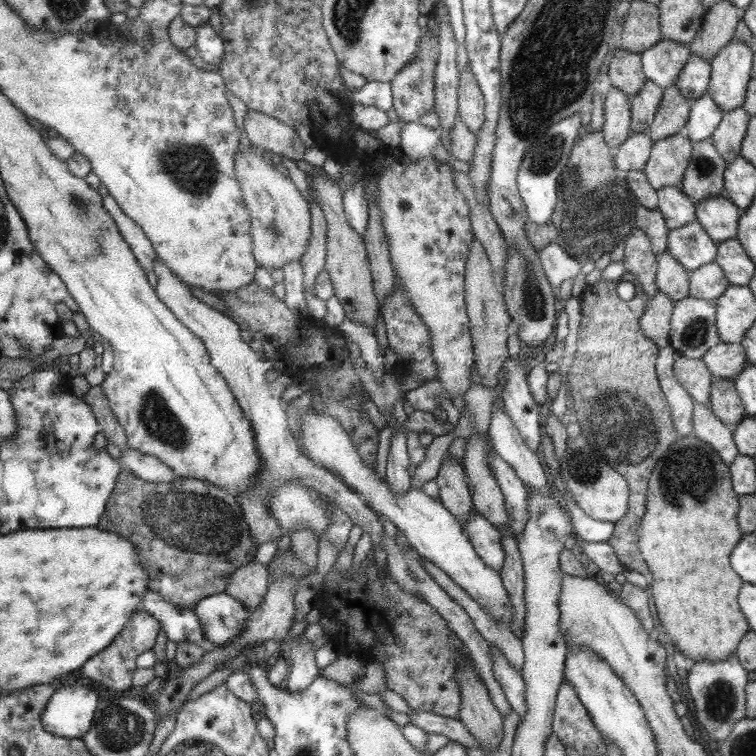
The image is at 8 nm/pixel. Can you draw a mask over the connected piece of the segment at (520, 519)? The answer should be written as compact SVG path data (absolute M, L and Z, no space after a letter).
M495 450L489 452L489 464L492 464L492 471L494 475L496 475L497 483L500 485L501 491L505 495L505 504L510 512L510 518L513 518L513 522L510 523L509 528L511 528L513 534L520 536L524 532L528 518L530 518L527 511L527 487L522 480L518 478L515 470Z

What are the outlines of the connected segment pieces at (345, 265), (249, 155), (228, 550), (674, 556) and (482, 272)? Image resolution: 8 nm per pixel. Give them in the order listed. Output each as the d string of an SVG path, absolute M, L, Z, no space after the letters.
M320 175L308 177L308 185L316 191L317 201L327 220L327 255L324 271L330 275L334 296L340 301L347 319L363 324L375 333L380 302L377 300L376 287L373 285L372 266L369 265L364 237L356 232L349 220L346 220L347 216L344 216L340 186Z
M253 149L236 153L235 171L244 202L252 216L252 238L256 262L268 272L299 262L309 249L313 238L313 211L306 192L294 184L290 175L278 168L272 159L256 155Z
M122 468L120 478L117 480L117 486L114 487L113 494L110 495L109 504L106 507L105 514L102 515L101 523L97 525L106 532L120 533L121 536L128 537L133 544L136 544L137 556L140 556L141 564L144 565L145 571L149 575L149 590L157 592L164 600L170 601L178 608L192 609L198 602L207 596L220 594L225 592L225 588L229 584L229 578L245 564L253 562L254 555L258 549L256 540L253 540L252 531L250 531L249 522L245 520L245 514L238 497L234 496L228 490L210 484L209 481L196 480L177 477L172 482L151 483L149 480L142 480L137 473L126 468Z
M694 434L678 438L678 444L674 444L662 460L658 460L658 468L652 470L648 480L646 512L638 532L638 546L658 584L652 592L652 600L662 626L666 620L664 632L680 648L680 652L684 652L684 656L690 656L696 663L726 660L736 654L741 640L751 630L738 600L744 581L730 568L730 554L744 535L737 517L739 498L740 495L733 489L729 465Z
M477 239L474 240L467 266L467 282L465 284L465 300L468 304L469 322L472 324L474 339L474 354L477 356L478 384L484 388L494 388L498 386L498 374L505 368L505 360L509 358L508 337L513 327L512 315L508 306L504 304L502 294L498 292L494 284L493 264L489 260L489 255L485 252L485 246Z

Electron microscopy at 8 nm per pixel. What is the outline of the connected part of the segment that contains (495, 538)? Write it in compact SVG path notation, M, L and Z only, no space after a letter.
M473 508L471 511L468 522L463 526L464 531L473 543L478 556L481 556L487 565L499 572L505 557L501 532L492 526L482 514L478 514L476 509Z

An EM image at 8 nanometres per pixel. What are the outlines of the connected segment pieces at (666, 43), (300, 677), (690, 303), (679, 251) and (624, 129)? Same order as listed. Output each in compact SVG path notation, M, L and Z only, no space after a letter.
M664 40L641 53L645 76L660 88L674 86L692 52L677 41Z
M304 635L290 640L285 647L283 653L291 668L286 679L286 691L302 692L319 677L321 672L315 665L314 651Z
M687 297L674 302L670 346L678 350L680 357L701 359L709 348L721 342L717 331L716 300Z
M698 221L669 232L668 252L689 273L717 260L718 244Z
M610 88L604 97L605 121L601 131L606 135L607 143L615 153L632 134L630 98L617 88Z

